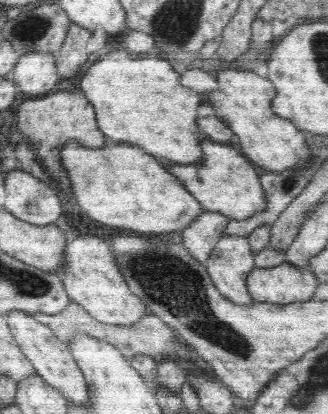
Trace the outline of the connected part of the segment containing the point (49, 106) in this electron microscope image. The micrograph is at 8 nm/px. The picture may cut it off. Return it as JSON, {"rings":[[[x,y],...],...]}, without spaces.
{"rings":[[[81,91],[55,92],[55,94],[29,98],[21,102],[16,111],[18,130],[43,160],[43,166],[49,171],[51,178],[56,180],[55,184],[60,186],[57,189],[72,194],[75,198],[68,174],[60,163],[60,150],[67,142],[79,142],[82,146],[91,148],[109,144],[105,135],[99,131],[94,106]]]}

